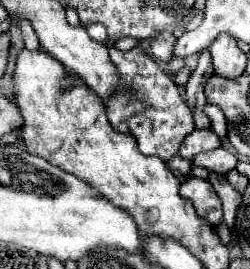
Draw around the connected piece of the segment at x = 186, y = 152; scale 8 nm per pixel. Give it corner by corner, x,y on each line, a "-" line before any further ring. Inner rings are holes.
194,129
182,143
180,147
180,157
184,159
192,159
194,155
198,153
204,153
204,151
210,151
210,149
216,149
220,147
220,139
218,135
212,131
212,129

